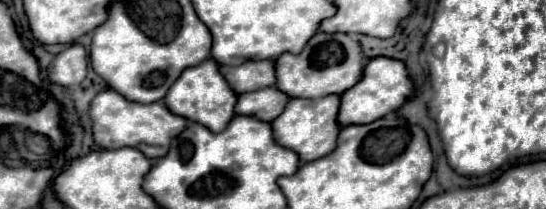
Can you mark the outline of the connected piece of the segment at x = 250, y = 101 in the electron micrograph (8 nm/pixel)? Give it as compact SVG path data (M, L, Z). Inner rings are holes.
M267 87L255 93L241 93L235 103L235 113L271 123L275 117L281 115L287 103L289 97L285 93L281 93L277 87Z

